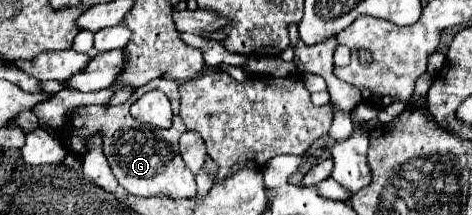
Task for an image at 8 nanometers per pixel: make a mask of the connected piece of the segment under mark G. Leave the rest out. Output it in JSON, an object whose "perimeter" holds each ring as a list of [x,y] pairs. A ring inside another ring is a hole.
{"perimeter":[[[157,78],[151,80],[149,84],[137,88],[133,92],[133,96],[119,106],[111,106],[111,108],[103,108],[103,106],[81,106],[77,108],[63,134],[61,134],[61,142],[65,142],[65,146],[69,148],[69,152],[75,152],[79,156],[85,154],[85,138],[101,132],[103,134],[103,152],[109,160],[109,166],[117,178],[117,182],[133,196],[169,196],[169,198],[195,198],[197,194],[197,186],[193,180],[191,170],[185,166],[185,162],[181,160],[179,154],[179,138],[185,132],[185,124],[179,116],[179,92],[177,92],[177,82],[169,80],[169,78]],[[149,90],[163,90],[169,98],[169,102],[173,104],[173,126],[167,130],[155,128],[155,126],[147,126],[137,122],[131,114],[129,114],[129,106],[139,100],[145,92]]]}

